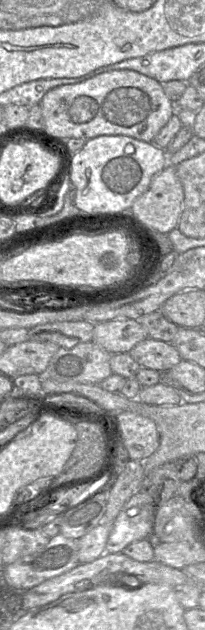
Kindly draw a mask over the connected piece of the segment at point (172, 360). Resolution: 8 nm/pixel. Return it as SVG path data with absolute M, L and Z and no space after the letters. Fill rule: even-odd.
M149 337L136 344L128 353L141 367L159 372L169 371L182 360L172 343Z

